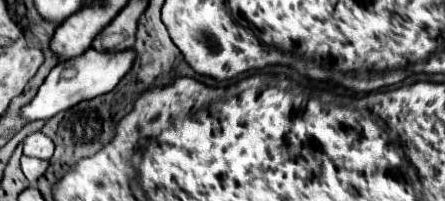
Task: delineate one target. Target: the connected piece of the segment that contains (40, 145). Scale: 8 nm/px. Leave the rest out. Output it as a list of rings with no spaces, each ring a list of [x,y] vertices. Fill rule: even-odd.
[[[34,132],[24,140],[24,154],[40,160],[50,160],[54,154],[54,142],[42,132]]]

